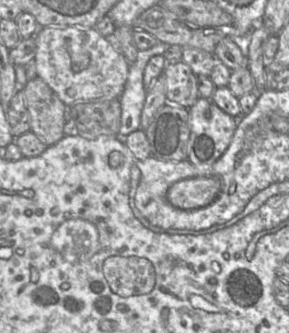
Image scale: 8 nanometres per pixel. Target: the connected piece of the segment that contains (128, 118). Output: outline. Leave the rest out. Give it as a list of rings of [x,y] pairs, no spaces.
[[[158,42],[147,50],[139,50],[136,60],[130,64],[128,78],[119,97],[121,123],[118,135],[120,138],[126,138],[130,133],[140,129],[141,114],[147,95],[143,84],[144,69],[153,56],[163,55],[170,46]]]

